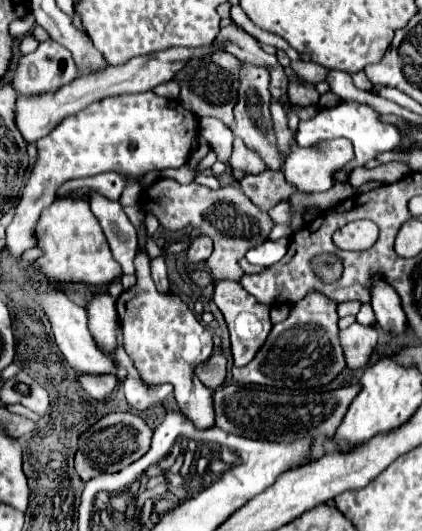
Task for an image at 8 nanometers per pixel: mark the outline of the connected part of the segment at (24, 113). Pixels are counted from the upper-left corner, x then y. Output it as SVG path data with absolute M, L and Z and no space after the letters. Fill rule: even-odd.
M201 46L201 48L171 48L171 50L161 50L157 54L147 54L147 56L137 56L131 58L127 64L123 66L107 66L105 70L101 70L99 74L89 74L89 76L77 76L71 84L65 84L61 90L57 90L55 94L43 94L43 96L25 96L25 98L17 98L17 128L21 130L23 138L27 142L37 142L39 138L43 138L45 134L49 134L63 118L71 116L71 114L79 114L79 110L85 110L91 102L97 102L99 98L105 96L115 96L115 94L127 94L127 92L147 92L153 90L157 84L169 82L181 68L183 64L199 54L211 54L217 52L211 46Z

